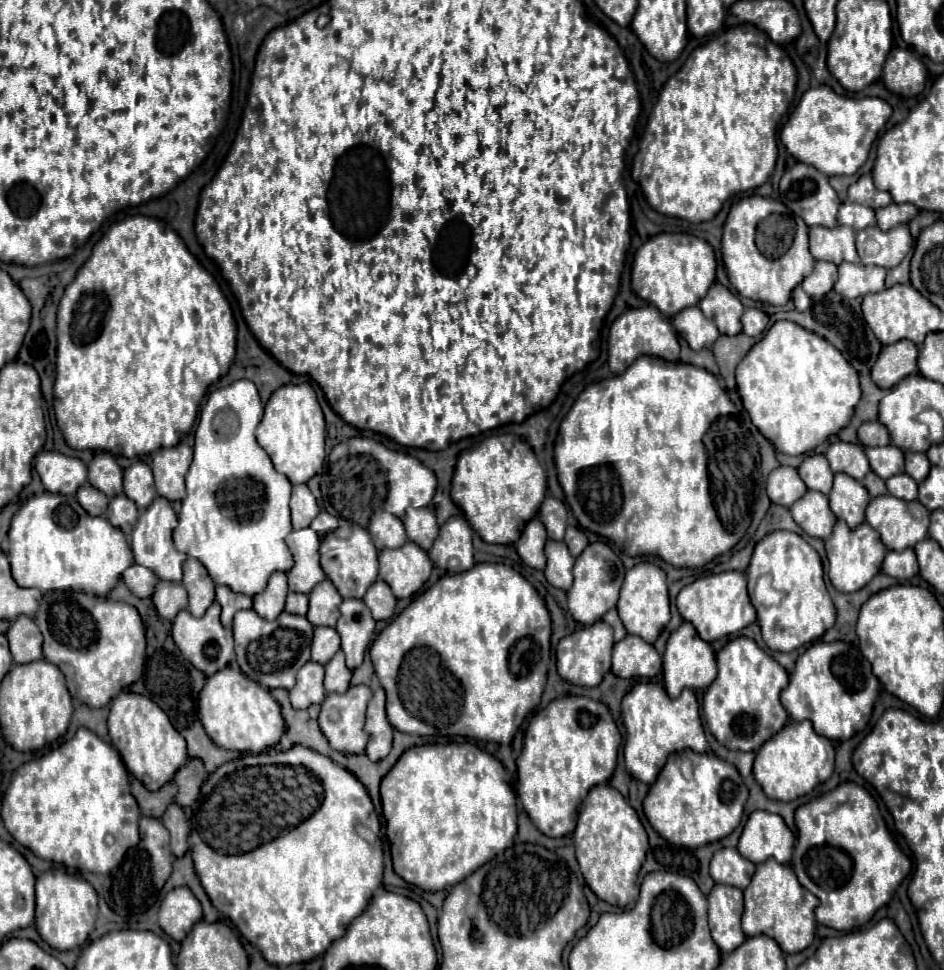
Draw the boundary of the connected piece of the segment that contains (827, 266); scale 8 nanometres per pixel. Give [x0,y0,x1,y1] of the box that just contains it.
[801,261,837,297]

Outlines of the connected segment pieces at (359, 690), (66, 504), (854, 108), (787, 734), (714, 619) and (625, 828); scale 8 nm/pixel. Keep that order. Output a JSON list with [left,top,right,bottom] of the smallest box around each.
[[319,685,371,755],[9,493,133,597],[781,85,891,177],[753,721,835,801],[677,571,755,643],[573,785,649,907]]

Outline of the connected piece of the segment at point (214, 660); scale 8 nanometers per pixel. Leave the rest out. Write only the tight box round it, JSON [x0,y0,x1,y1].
[171,603,235,677]

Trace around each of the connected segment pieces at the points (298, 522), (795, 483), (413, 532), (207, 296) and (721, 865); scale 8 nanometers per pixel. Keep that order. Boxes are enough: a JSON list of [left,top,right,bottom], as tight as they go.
[[291,485,319,529],[767,467,807,507],[403,507,439,551],[55,217,235,457],[711,849,755,889]]

